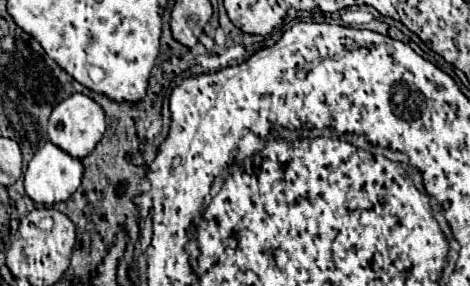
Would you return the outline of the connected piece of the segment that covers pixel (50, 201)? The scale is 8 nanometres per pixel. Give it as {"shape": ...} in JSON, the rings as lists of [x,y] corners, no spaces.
{"shape":[[[45,143],[29,161],[27,171],[25,171],[25,193],[41,205],[57,205],[67,201],[77,187],[81,185],[81,177],[83,177],[83,165],[79,159],[73,159],[71,155],[67,155],[65,151],[59,151],[59,147],[55,147],[53,143]]]}

